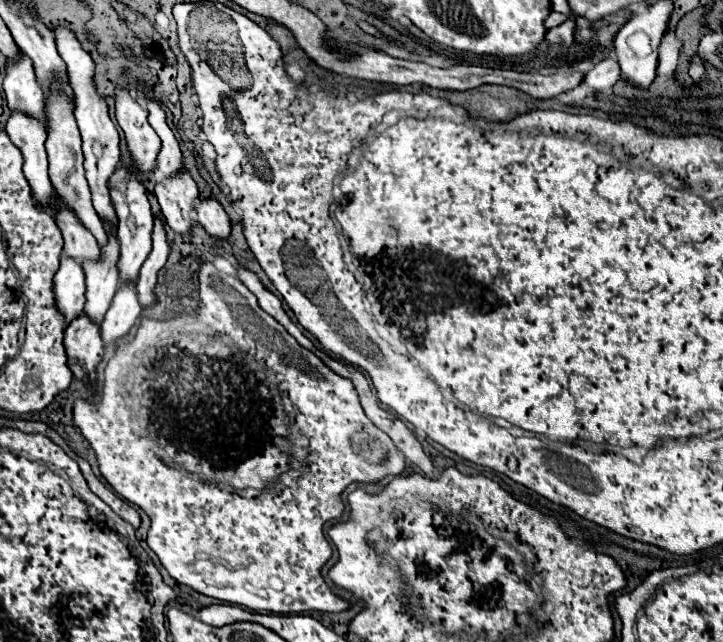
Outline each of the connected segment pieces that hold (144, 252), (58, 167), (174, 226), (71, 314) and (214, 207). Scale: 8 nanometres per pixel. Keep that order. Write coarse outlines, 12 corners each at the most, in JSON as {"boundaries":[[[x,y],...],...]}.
{"boundaries":[[[129,170],[111,178],[119,212],[119,286],[135,284],[151,252],[153,212]],[[47,100],[49,178],[63,204],[107,244],[91,204],[81,134],[67,100]],[[187,170],[157,184],[171,230],[193,236],[199,188]],[[61,256],[53,278],[57,310],[69,326],[83,314],[85,280],[79,262]],[[215,198],[197,204],[197,222],[217,242],[231,220]]]}

